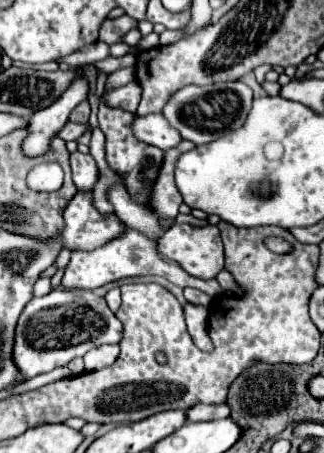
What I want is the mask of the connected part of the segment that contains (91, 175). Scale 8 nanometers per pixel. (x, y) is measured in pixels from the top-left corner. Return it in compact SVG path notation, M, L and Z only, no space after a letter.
M73 152L71 154L71 170L73 170L73 182L79 190L89 190L97 182L97 164L89 154Z

